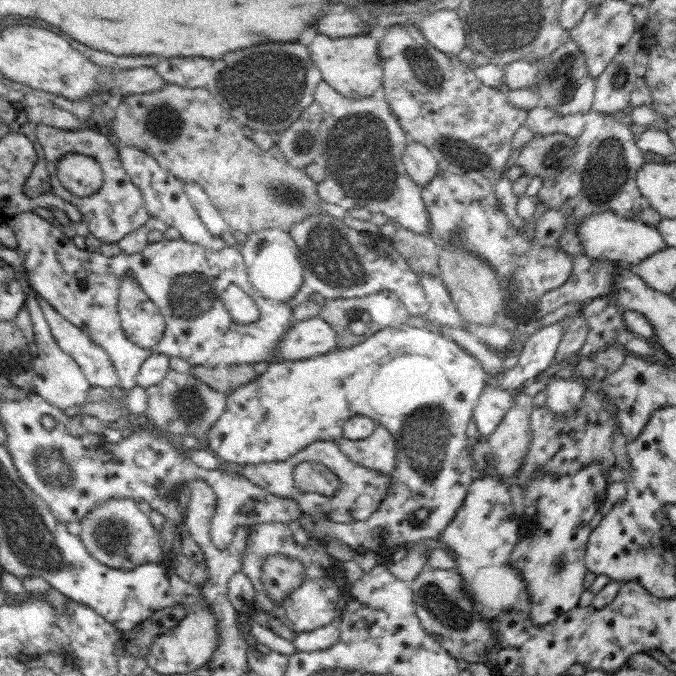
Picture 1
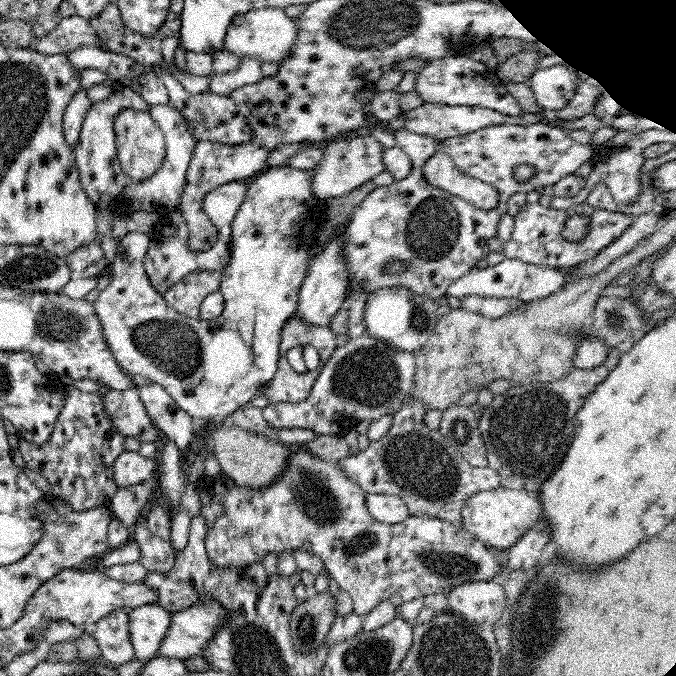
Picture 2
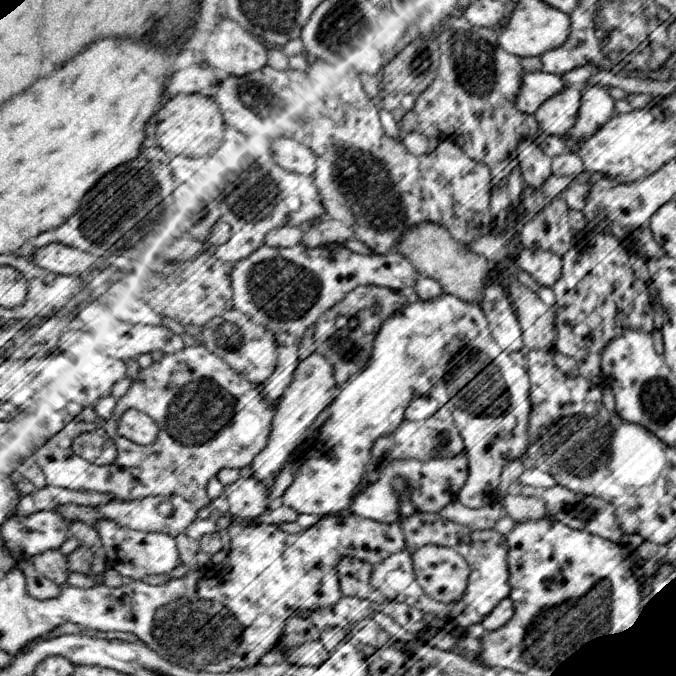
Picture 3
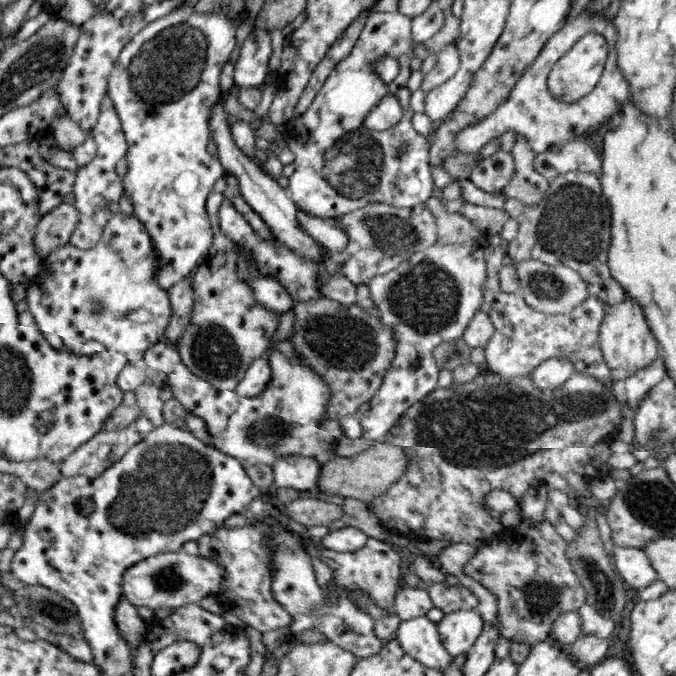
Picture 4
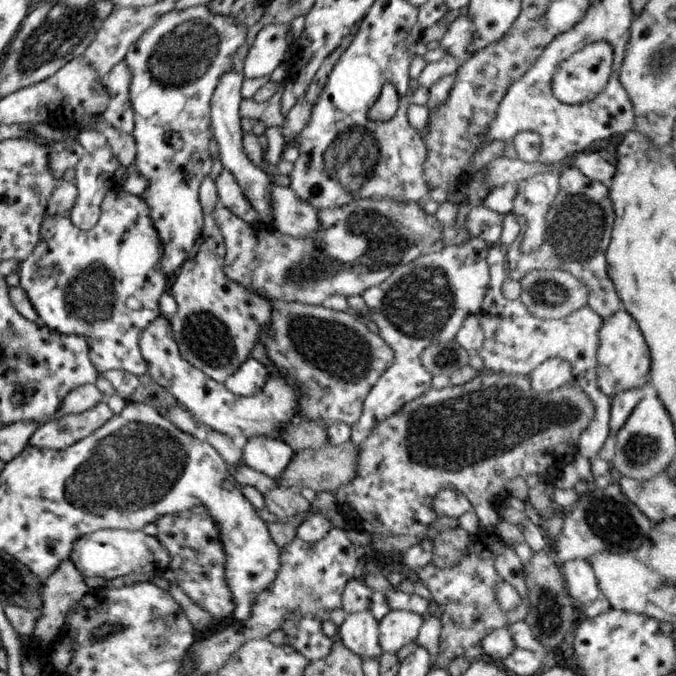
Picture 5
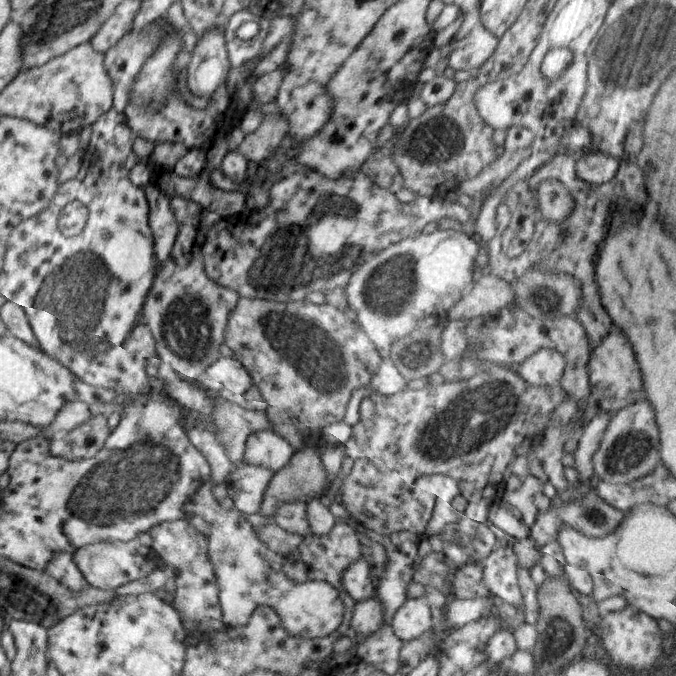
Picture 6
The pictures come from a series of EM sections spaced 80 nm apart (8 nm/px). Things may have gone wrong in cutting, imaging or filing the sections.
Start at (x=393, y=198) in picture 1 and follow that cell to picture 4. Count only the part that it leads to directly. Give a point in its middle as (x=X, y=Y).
(x=523, y=338)

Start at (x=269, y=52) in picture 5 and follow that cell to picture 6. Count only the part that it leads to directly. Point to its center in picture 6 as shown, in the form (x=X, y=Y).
(x=239, y=53)

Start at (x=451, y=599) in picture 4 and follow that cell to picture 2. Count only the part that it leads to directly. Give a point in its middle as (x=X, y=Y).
(x=157, y=555)

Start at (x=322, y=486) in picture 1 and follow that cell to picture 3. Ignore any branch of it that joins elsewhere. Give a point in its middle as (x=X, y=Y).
(x=219, y=619)

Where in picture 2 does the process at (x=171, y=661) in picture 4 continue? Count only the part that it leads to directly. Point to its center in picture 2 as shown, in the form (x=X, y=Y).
(x=59, y=331)

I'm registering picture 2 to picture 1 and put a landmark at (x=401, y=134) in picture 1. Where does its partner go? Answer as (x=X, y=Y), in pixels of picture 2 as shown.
(x=412, y=507)

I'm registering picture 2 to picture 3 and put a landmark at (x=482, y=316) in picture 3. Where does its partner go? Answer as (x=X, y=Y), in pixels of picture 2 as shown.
(x=185, y=404)

